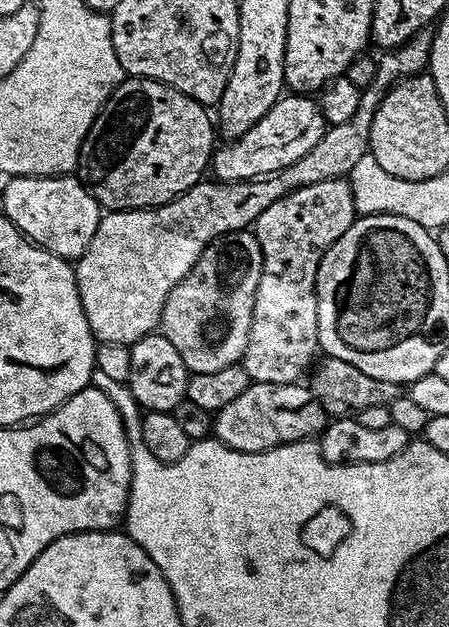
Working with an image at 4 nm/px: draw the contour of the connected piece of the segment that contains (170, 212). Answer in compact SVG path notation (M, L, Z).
M430 28L414 33L405 43L395 49L388 49L378 58L373 81L365 86L360 95L357 111L350 116L349 121L328 124L327 133L321 135L317 147L313 151L301 155L297 163L285 167L281 172L270 177L256 177L254 181L217 181L204 179L199 181L189 191L175 197L168 205L156 205L154 209L121 209L107 211L100 216L97 231L93 231L93 239L89 239L89 247L74 262L75 282L81 295L81 307L85 311L85 319L89 319L91 334L99 343L121 343L132 346L141 338L149 336L159 329L161 311L165 307L165 299L169 299L169 291L189 275L189 271L197 263L197 259L223 233L238 233L254 226L257 215L265 211L272 203L277 203L287 193L295 189L307 187L309 183L321 183L325 179L337 177L346 178L353 167L371 148L371 128L373 115L377 115L377 107L381 99L398 81L414 77L417 73L428 72L431 63Z

